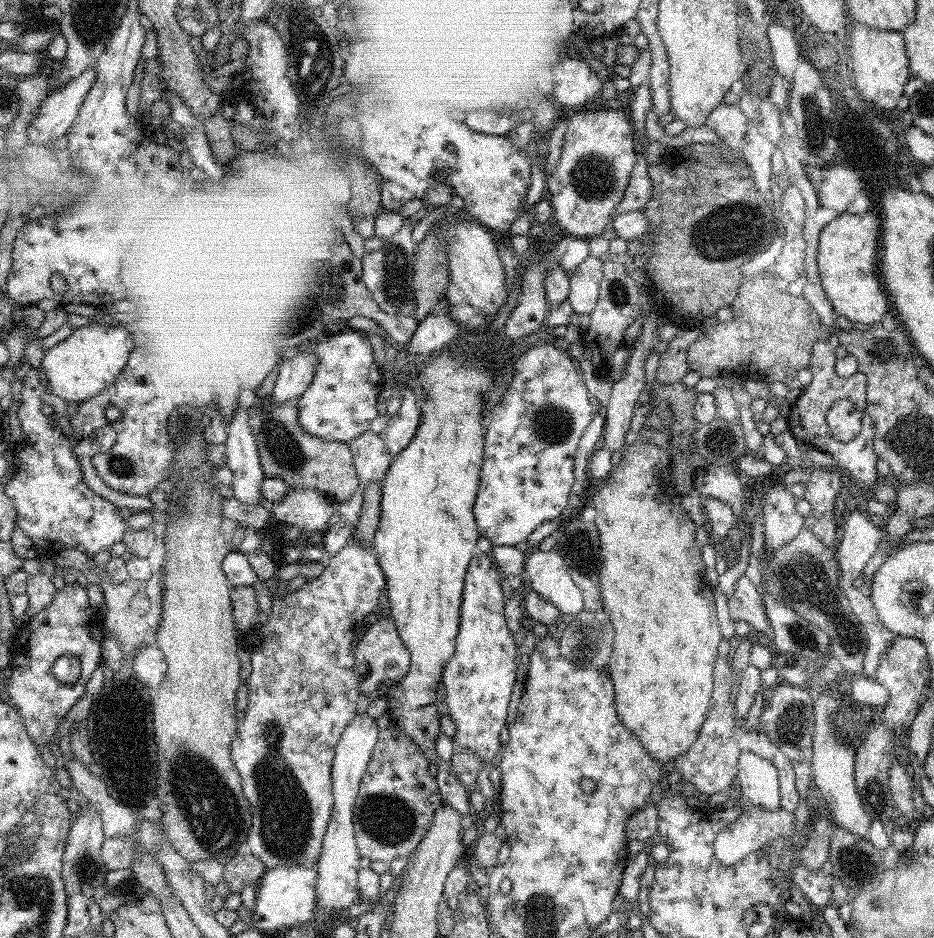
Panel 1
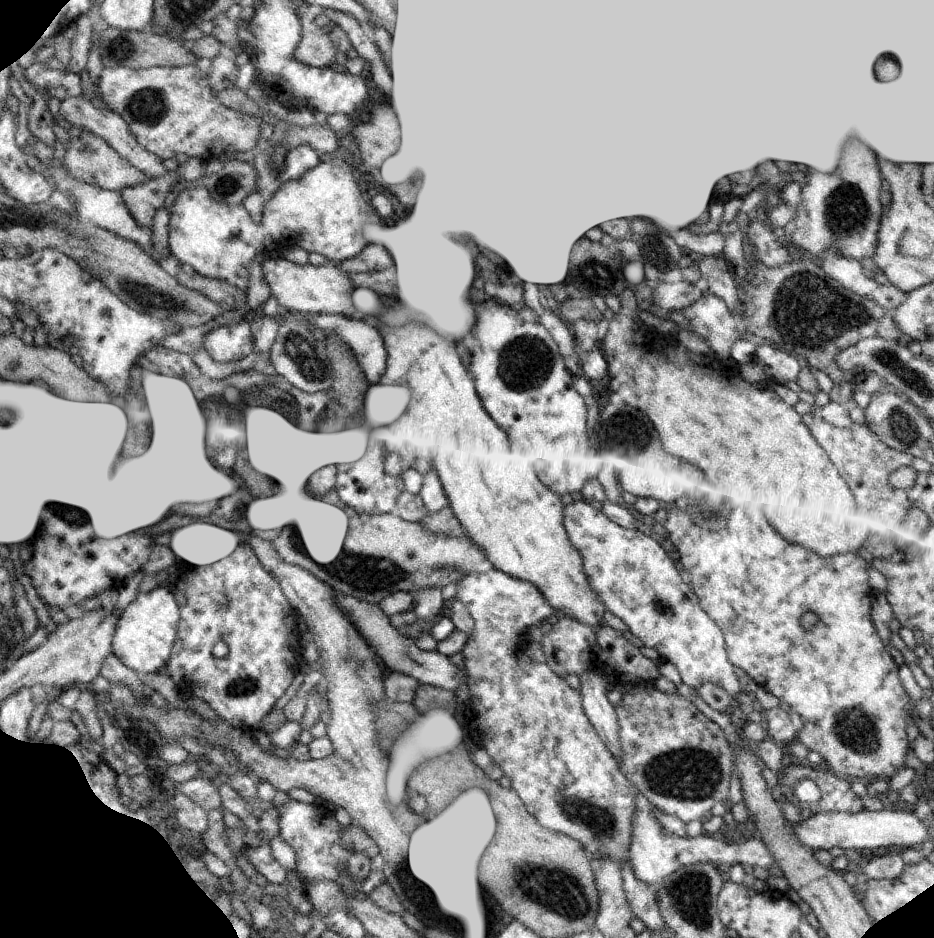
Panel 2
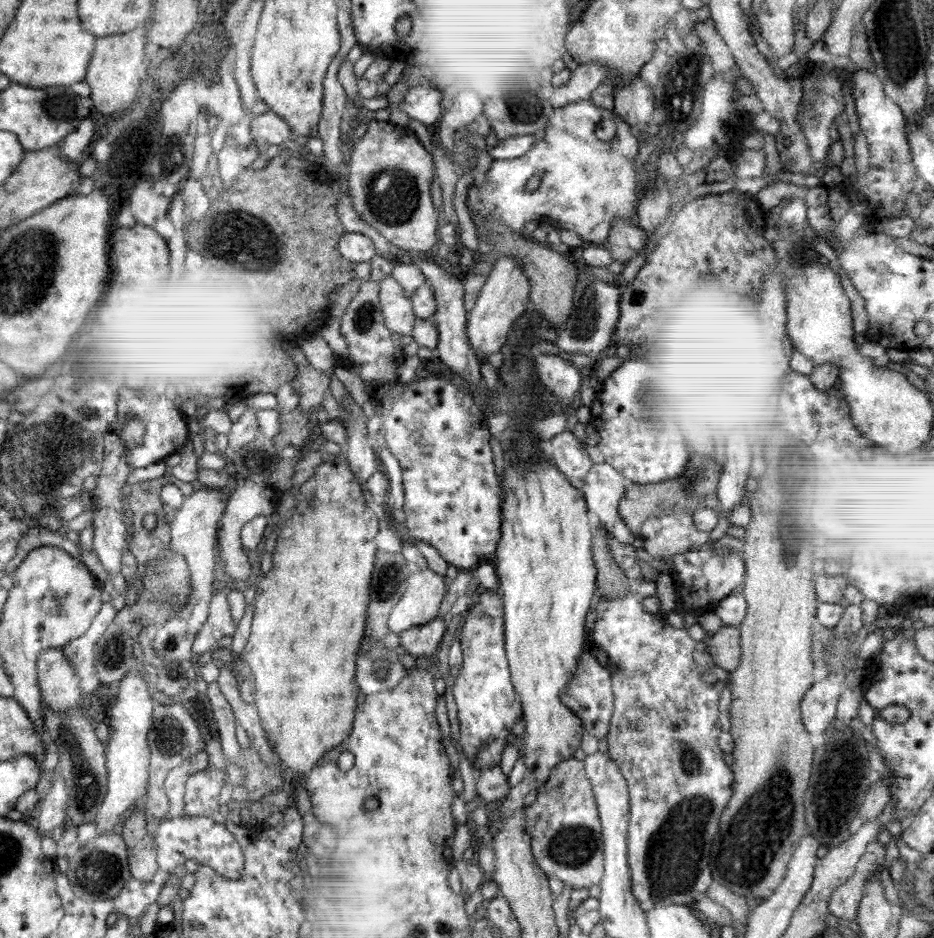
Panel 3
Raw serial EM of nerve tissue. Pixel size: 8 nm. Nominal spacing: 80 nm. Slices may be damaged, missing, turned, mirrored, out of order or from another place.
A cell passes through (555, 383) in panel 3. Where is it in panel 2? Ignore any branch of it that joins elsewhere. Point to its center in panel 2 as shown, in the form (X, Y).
(367, 341)

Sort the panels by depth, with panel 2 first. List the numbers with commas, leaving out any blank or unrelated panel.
2, 1, 3

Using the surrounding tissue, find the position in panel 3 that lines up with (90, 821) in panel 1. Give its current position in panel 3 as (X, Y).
(868, 865)

